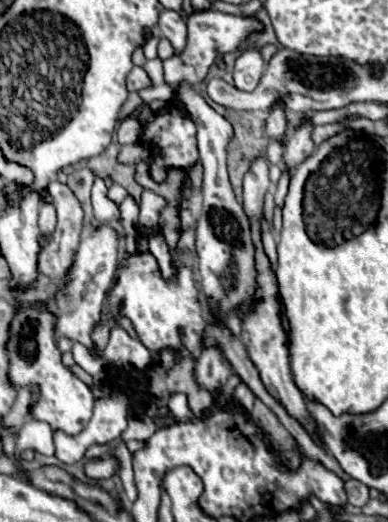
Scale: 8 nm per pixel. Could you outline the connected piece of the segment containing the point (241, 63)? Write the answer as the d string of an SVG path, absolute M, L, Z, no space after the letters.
M244 49L236 59L234 87L240 91L254 91L264 73L264 61L256 49Z

